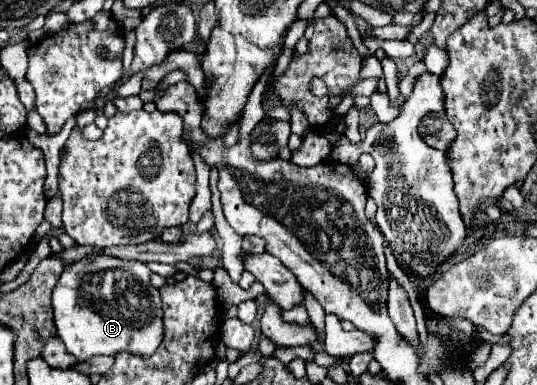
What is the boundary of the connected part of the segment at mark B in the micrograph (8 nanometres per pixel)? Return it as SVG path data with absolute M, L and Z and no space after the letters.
M94 256L70 264L58 278L52 292L52 310L56 334L64 342L66 350L84 362L96 354L118 354L122 350L148 358L162 342L162 302L158 288L150 286L150 270L142 262L114 260L114 256Z

